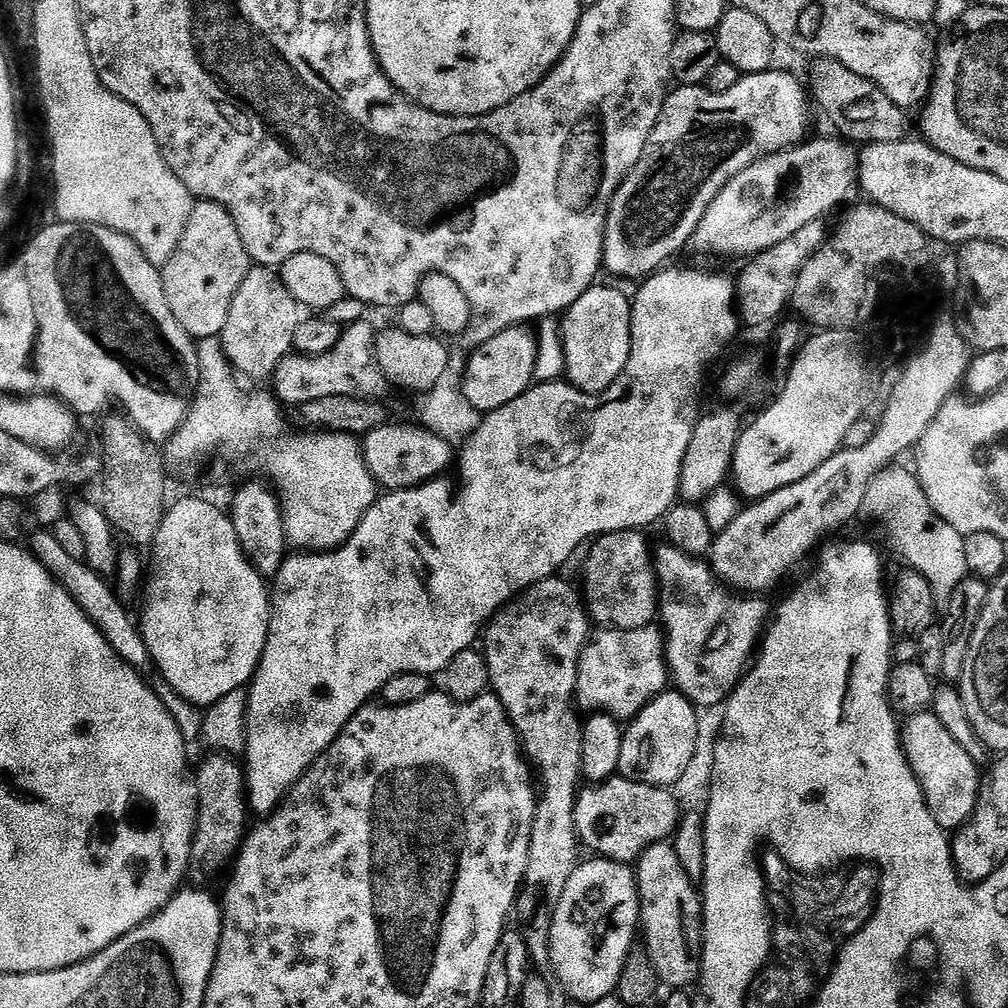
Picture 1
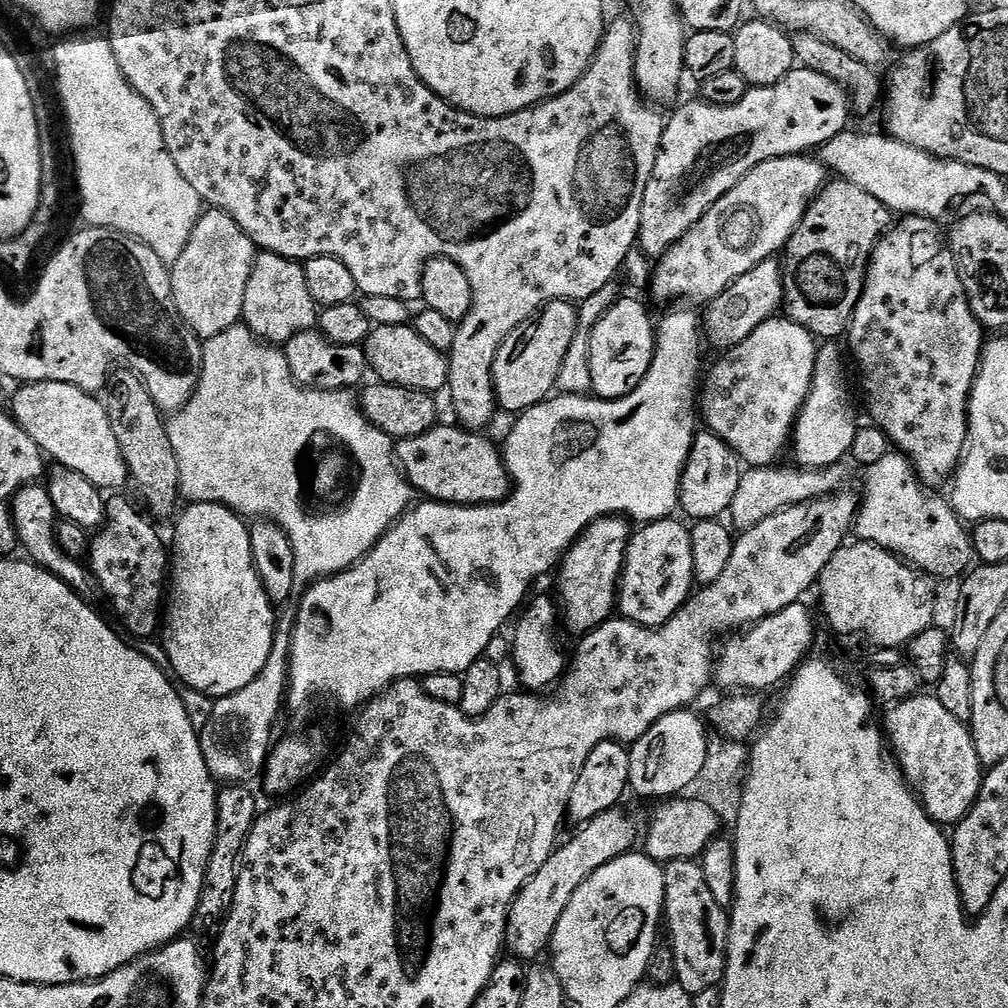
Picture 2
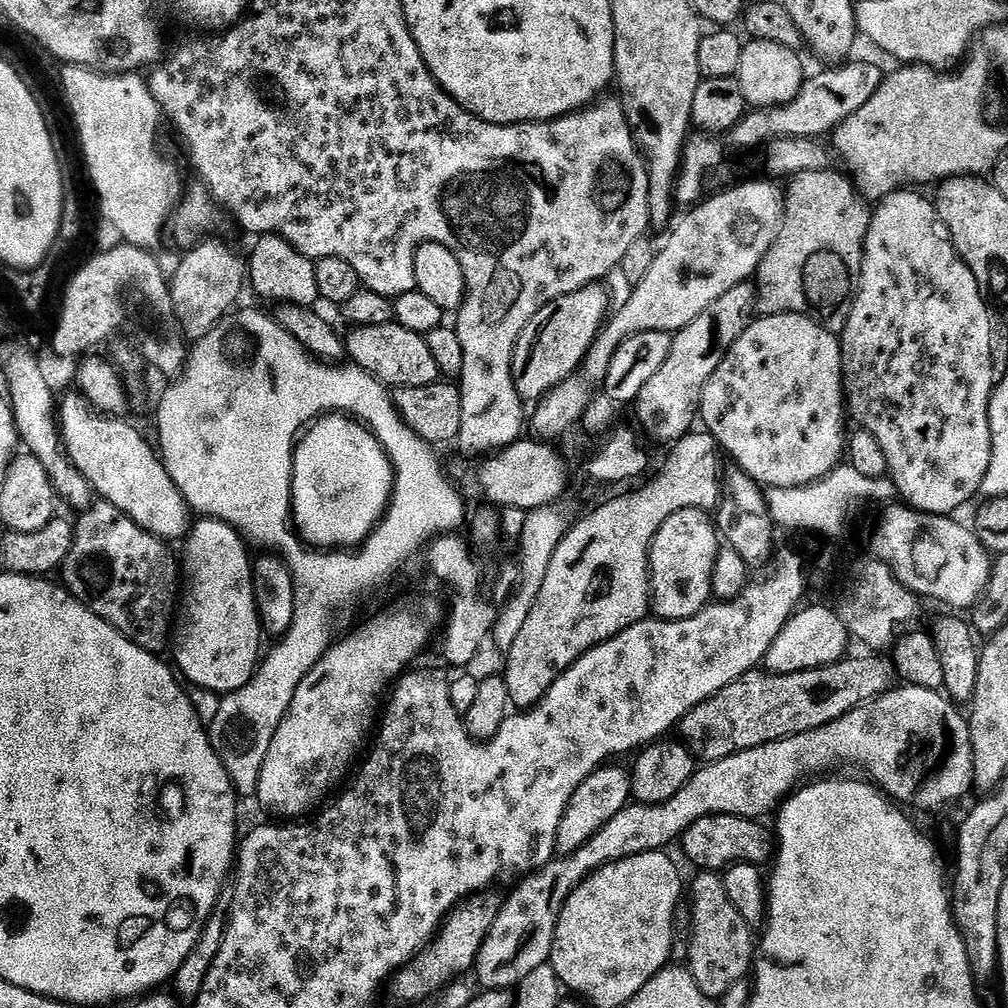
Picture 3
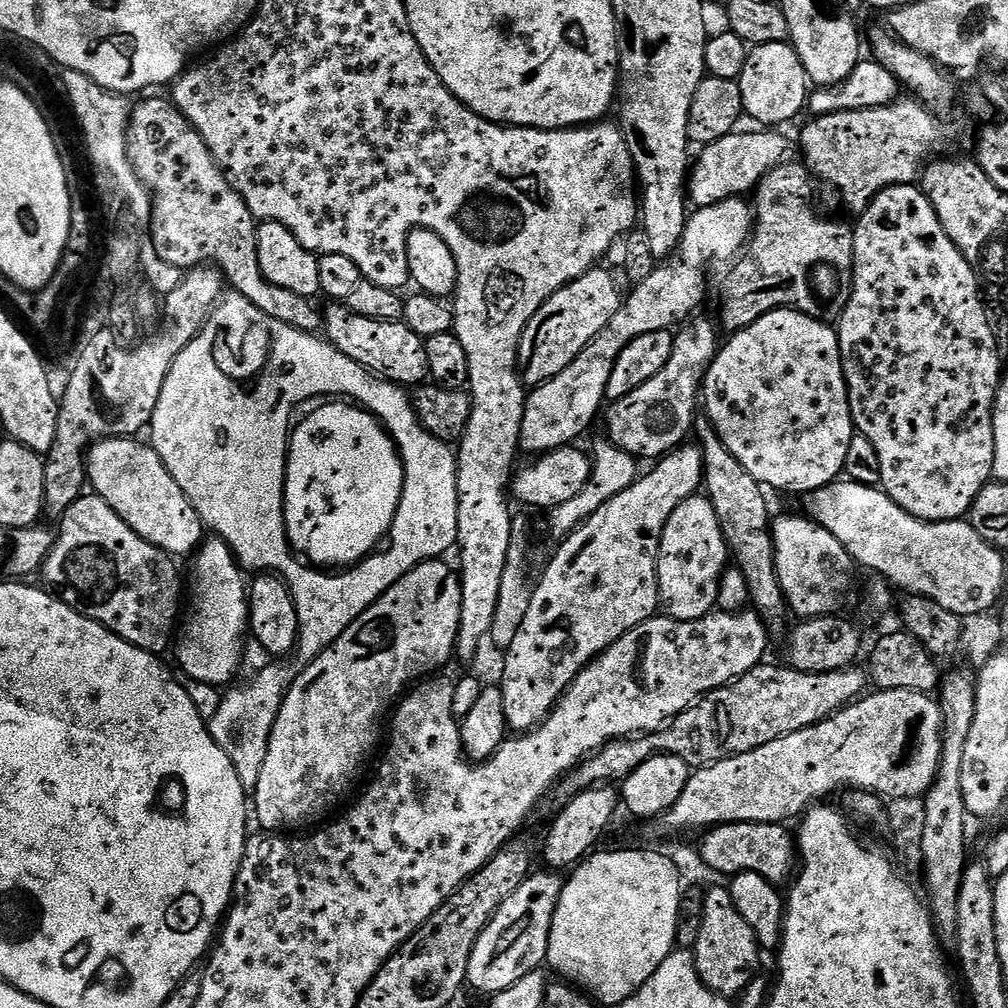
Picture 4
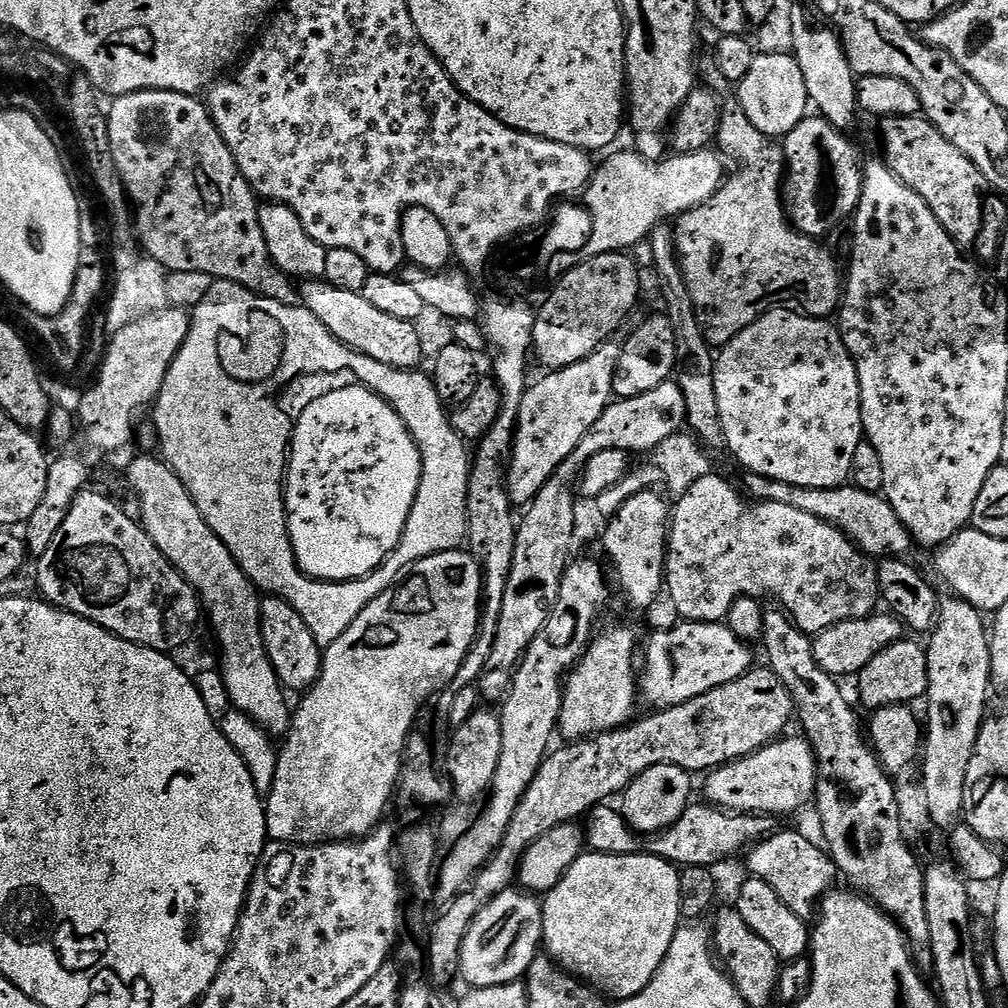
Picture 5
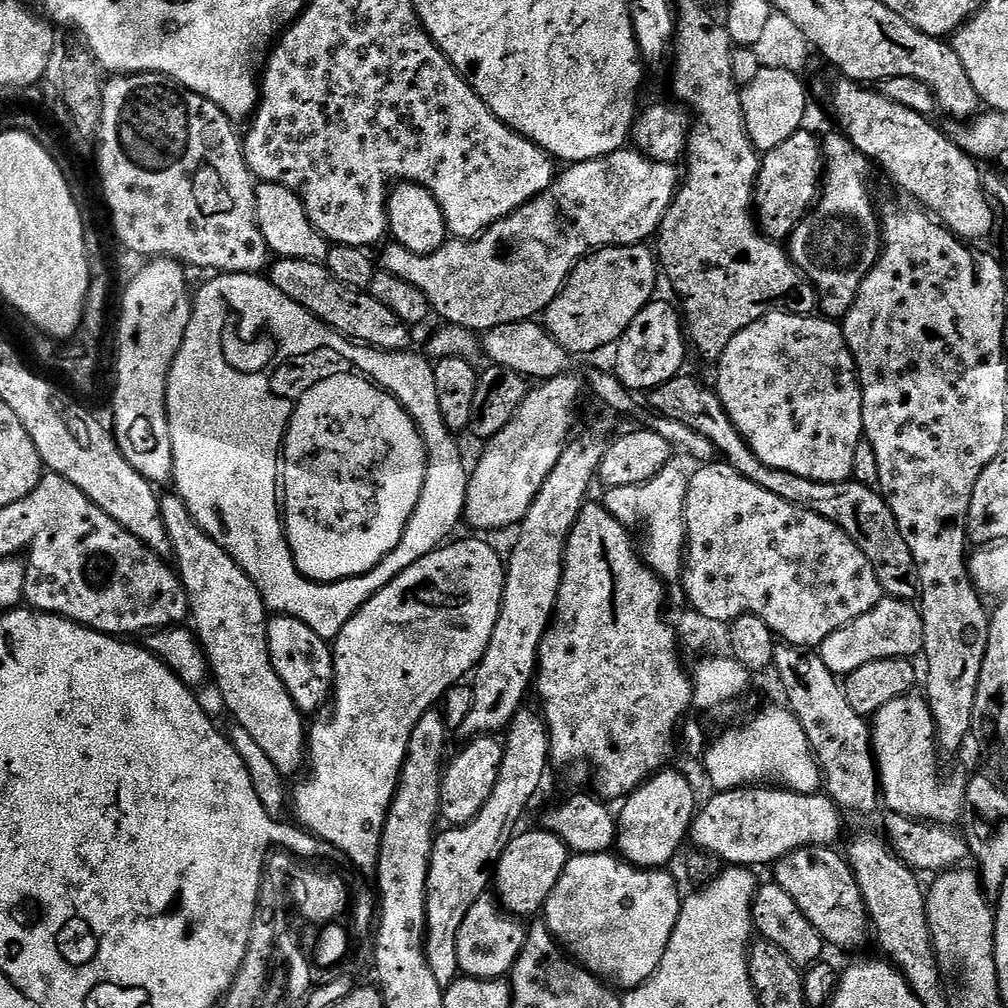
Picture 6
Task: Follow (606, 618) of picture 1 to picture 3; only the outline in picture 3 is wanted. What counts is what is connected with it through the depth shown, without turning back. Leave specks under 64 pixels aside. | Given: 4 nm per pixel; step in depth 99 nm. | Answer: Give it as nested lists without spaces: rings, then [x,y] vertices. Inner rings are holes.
[[[694,506],[683,508],[666,522],[654,534],[652,545],[648,548],[648,578],[650,581],[650,608],[659,619],[685,620],[698,614],[709,603],[712,593],[712,565],[718,549],[718,532],[709,513],[700,512]]]

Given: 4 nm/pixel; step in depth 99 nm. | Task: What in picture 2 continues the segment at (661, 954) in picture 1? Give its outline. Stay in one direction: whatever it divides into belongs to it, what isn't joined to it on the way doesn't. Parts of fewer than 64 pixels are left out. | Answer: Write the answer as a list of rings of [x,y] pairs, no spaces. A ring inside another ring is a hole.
[[[669,860],[664,868],[664,916],[666,928],[672,931],[670,945],[677,967],[675,983],[682,986],[689,996],[699,998],[703,991],[712,992],[723,981],[728,961],[728,917],[726,908],[714,900],[706,884],[701,865],[696,860]]]

